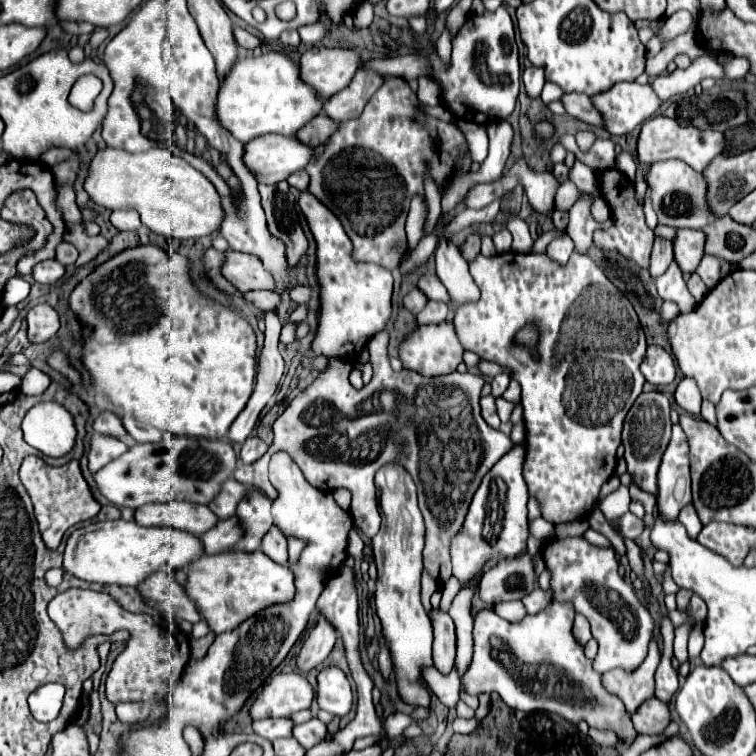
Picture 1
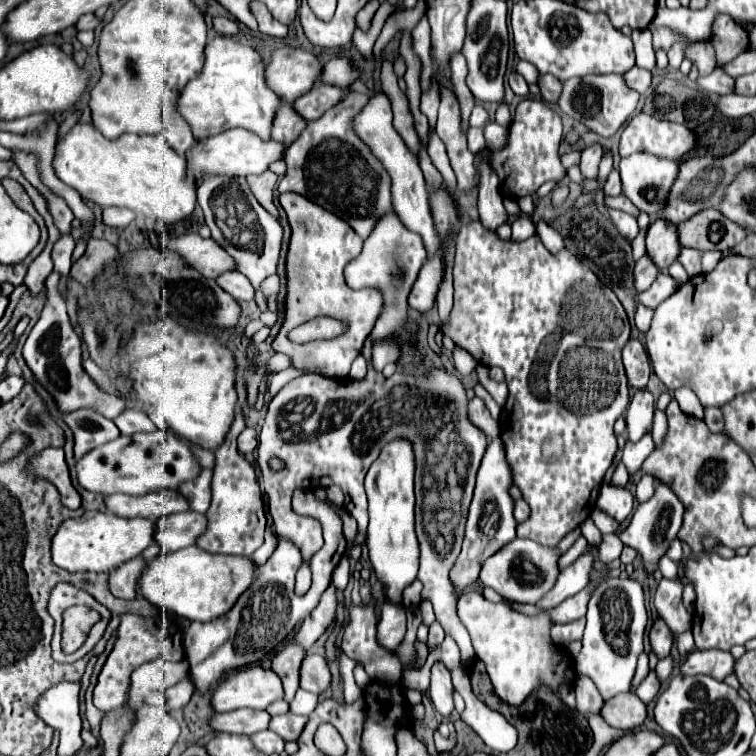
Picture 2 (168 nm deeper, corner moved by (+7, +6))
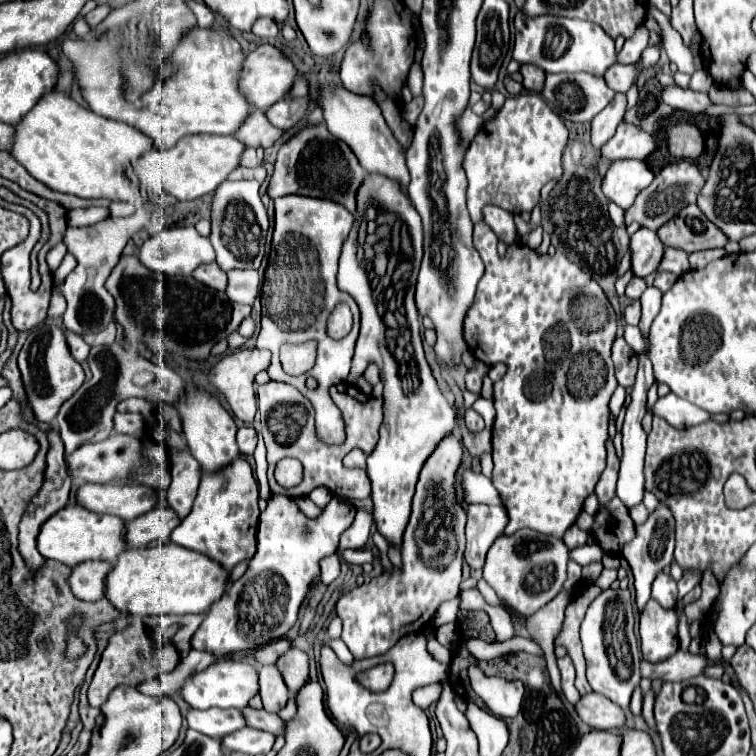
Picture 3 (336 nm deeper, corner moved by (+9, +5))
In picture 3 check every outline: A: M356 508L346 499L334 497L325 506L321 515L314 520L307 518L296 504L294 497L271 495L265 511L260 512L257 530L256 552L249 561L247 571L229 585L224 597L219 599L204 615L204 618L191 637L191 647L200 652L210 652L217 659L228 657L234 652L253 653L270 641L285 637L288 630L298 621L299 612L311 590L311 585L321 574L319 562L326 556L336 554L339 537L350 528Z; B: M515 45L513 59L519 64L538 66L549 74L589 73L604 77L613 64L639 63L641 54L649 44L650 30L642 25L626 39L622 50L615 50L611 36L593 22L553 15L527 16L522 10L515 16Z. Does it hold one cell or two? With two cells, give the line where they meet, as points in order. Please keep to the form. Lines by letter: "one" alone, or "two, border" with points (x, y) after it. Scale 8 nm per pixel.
A: one
B: one

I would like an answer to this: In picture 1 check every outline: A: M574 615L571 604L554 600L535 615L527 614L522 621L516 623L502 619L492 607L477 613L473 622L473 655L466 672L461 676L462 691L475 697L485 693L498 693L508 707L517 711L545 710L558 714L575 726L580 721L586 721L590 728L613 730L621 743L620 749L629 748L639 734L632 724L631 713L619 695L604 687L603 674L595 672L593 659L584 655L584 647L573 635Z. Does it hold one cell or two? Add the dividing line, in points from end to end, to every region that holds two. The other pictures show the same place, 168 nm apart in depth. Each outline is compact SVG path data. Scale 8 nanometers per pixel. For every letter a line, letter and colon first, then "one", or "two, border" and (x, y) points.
A: one

